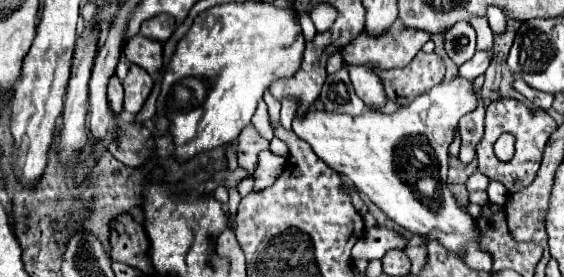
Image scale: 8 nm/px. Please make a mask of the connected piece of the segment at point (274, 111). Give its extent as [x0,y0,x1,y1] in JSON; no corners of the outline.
[263,89,281,126]

